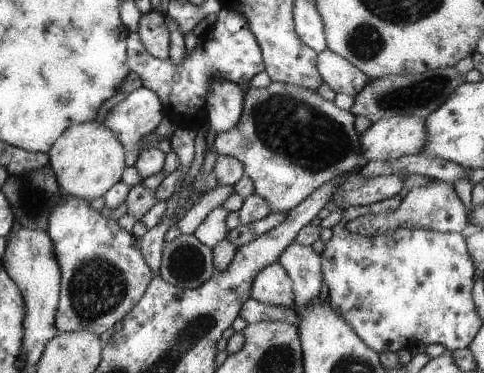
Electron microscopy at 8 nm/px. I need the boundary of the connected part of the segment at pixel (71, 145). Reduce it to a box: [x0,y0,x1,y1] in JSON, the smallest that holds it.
[46,119,126,202]

